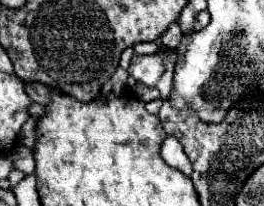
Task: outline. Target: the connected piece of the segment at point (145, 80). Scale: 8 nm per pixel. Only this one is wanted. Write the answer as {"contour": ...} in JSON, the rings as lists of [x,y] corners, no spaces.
{"contour":[[[160,47],[156,55],[142,55],[142,57],[132,57],[132,65],[128,69],[128,73],[142,85],[146,87],[156,87],[158,79],[162,77],[162,73],[166,71],[164,67],[164,57],[166,57],[168,49]]]}

